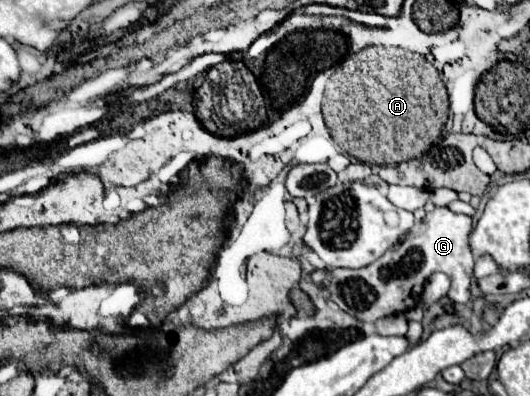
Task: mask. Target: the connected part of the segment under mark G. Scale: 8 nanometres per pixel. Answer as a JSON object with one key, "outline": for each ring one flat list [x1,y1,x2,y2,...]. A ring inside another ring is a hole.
{"outline":[[433,209,425,215,421,223,415,223,411,231,401,239,399,245,389,249,383,257,363,269,335,269,331,273,315,271,311,279,315,283,323,283,325,277,331,279,329,293,331,299,349,315,363,323,375,323,377,319,405,313,407,309,415,307,421,299,421,291,425,281,437,269,449,275,453,283,453,303,467,303,471,293,471,277,473,277,473,263,475,257,469,249,469,235,471,235,471,217,453,213,451,209]]}

